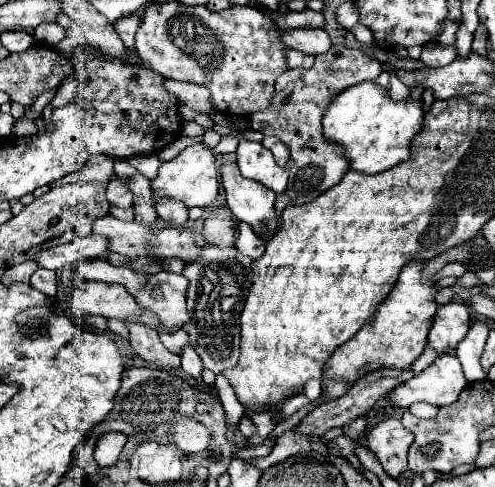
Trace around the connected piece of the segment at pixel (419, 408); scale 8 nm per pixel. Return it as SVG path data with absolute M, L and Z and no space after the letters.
M416 403L410 407L410 413L416 417L434 417L438 413L438 409L430 403Z

